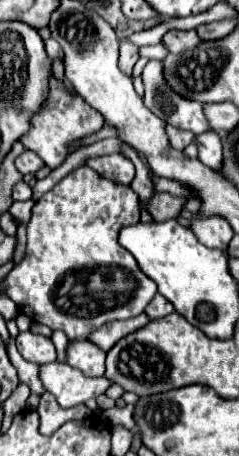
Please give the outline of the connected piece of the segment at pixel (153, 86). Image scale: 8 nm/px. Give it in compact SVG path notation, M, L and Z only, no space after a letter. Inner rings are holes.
M149 60L141 72L141 78L145 86L143 100L153 114L161 116L167 124L191 130L193 134L209 130L203 116L203 104L177 96L177 92L165 84L165 76L161 76L161 60Z

